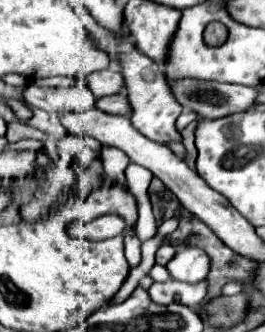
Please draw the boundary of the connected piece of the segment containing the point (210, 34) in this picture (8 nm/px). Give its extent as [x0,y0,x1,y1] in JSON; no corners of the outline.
[204,23,228,45]

